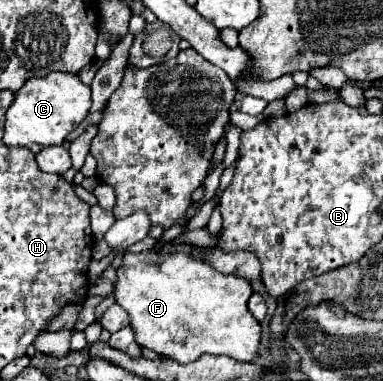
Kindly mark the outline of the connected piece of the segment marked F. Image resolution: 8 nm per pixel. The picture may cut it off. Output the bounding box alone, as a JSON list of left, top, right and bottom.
[114,250,260,364]

